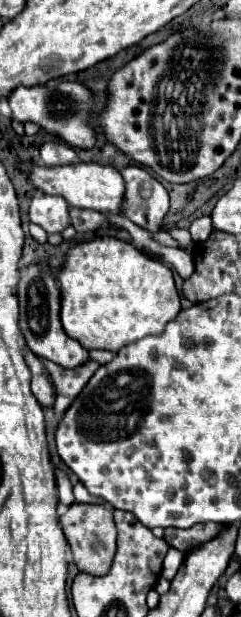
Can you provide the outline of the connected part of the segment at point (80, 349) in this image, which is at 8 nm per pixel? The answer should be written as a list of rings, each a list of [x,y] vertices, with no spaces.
[[[31,263],[23,269],[21,279],[17,283],[17,299],[19,299],[19,327],[27,341],[27,347],[37,355],[45,357],[61,367],[75,367],[89,361],[89,353],[79,341],[67,337],[61,327],[59,311],[61,311],[61,291],[53,273],[49,273],[41,263]]]

